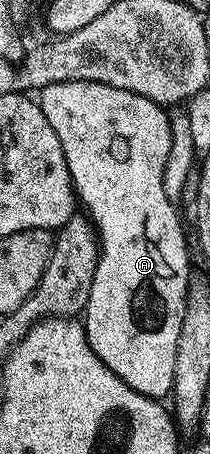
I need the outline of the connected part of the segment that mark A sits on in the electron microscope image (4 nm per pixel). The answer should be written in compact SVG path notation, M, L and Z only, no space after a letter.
M66 80L60 84L50 84L41 89L37 96L37 103L42 108L49 126L57 134L61 142L61 150L65 154L65 162L71 175L71 183L75 189L75 195L80 201L87 200L87 212L95 223L94 231L97 233L97 244L103 249L98 249L95 261L95 273L89 290L89 298L85 309L85 327L87 330L87 341L91 351L97 354L97 358L109 370L129 385L133 390L152 398L163 398L172 391L174 382L174 360L177 358L178 335L181 334L183 316L186 314L187 282L188 276L192 274L193 268L189 263L187 251L187 232L179 221L179 212L171 205L167 197L168 185L163 183L163 174L168 167L167 158L171 149L171 122L164 105L155 104L149 98L141 94L133 94L129 90L121 90L117 86L98 84L88 80Z

